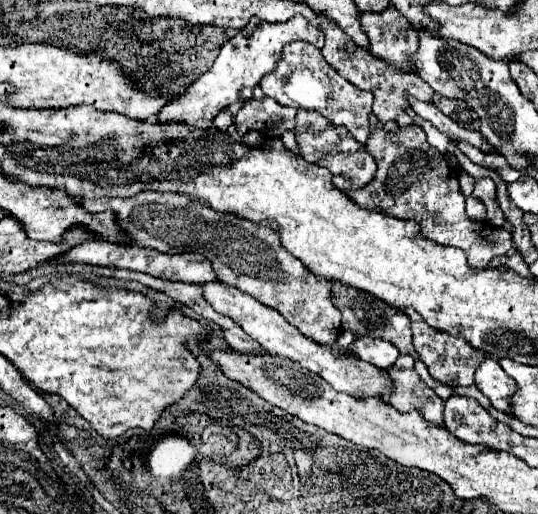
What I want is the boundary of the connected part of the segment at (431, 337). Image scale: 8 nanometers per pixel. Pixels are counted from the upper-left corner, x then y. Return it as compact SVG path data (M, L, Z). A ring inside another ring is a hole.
M400 310L404 312L412 324L412 336L414 336L414 348L420 356L420 360L428 366L428 372L434 380L438 380L440 384L448 384L448 386L474 386L474 372L476 366L480 364L480 358L484 358L486 354L482 350L476 350L474 346L468 346L468 342L464 342L464 338L456 338L450 334L444 334L442 330L432 330L432 326L428 326L424 322L424 318L420 318L420 314L416 314L416 310Z

